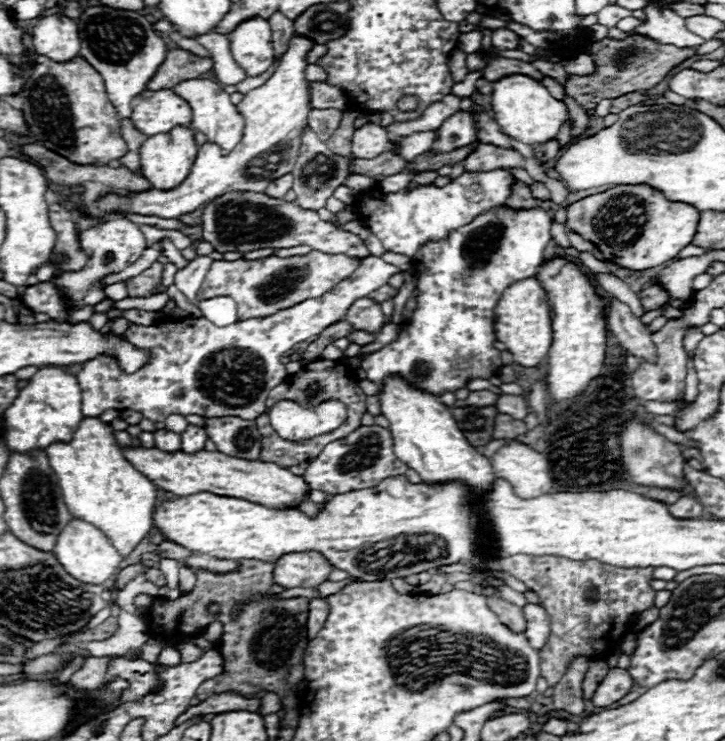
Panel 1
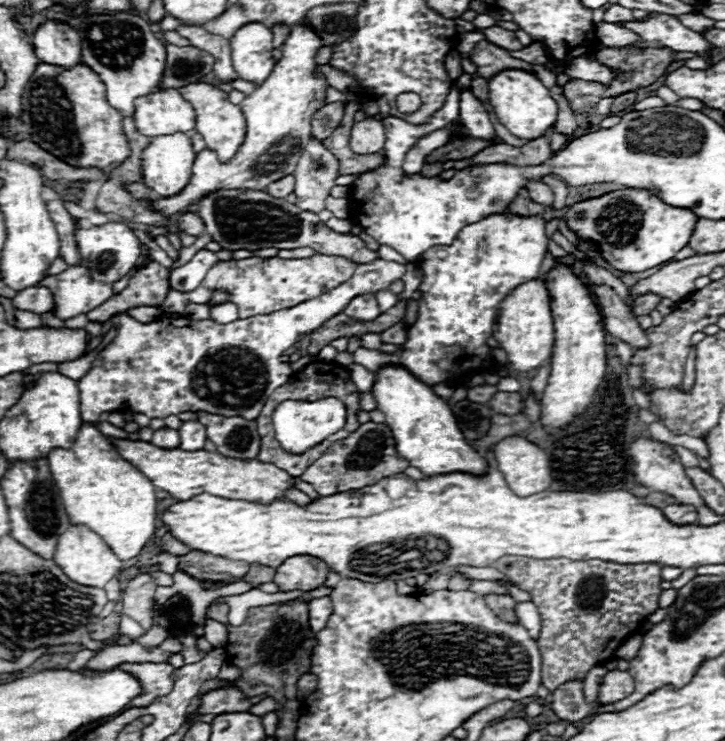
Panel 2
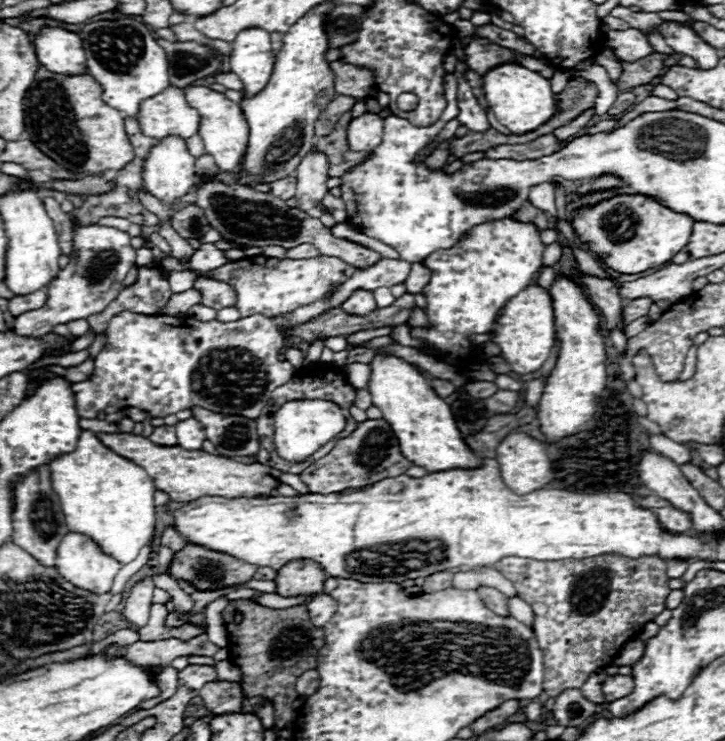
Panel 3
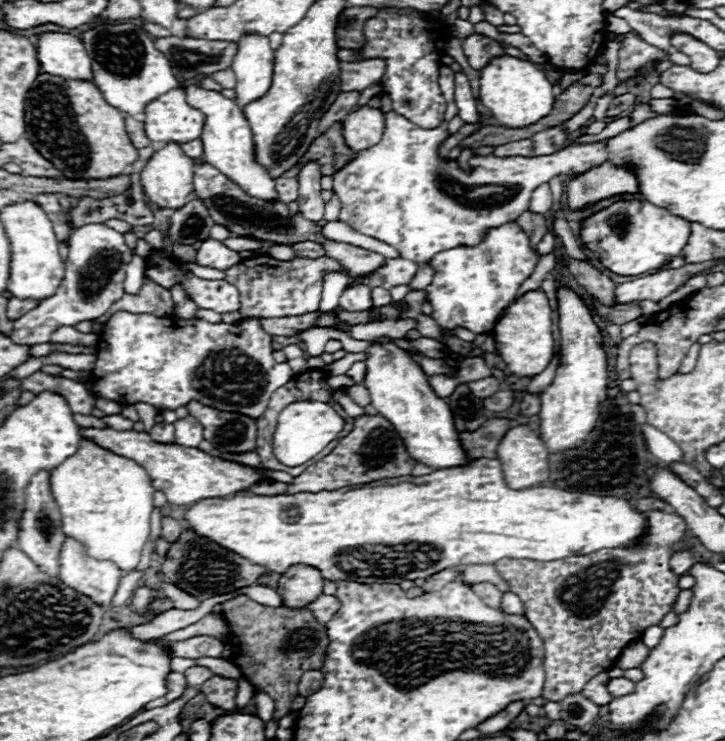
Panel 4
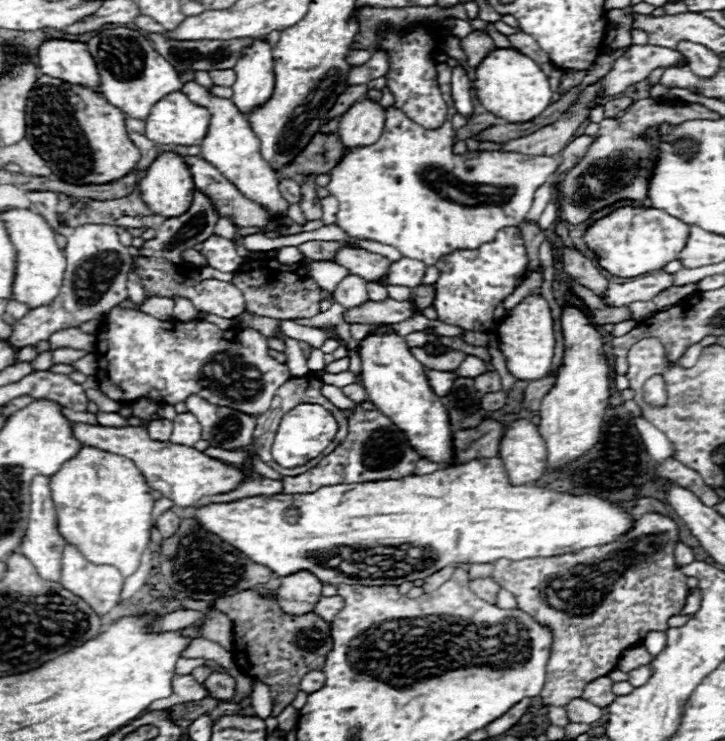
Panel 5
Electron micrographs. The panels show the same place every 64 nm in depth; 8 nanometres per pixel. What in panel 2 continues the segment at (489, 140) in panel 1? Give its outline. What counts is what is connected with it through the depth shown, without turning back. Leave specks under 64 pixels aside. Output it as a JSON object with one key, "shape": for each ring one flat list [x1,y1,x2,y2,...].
{"shape":[[464,90,460,94,460,120,466,124,470,136,474,136,474,138,482,138,482,140,498,138,496,130,488,118,488,110,468,90]]}

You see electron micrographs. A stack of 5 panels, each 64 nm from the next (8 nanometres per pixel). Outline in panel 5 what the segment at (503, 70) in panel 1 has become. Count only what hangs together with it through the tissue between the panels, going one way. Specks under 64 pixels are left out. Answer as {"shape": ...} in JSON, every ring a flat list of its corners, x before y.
{"shape":[[474,30,466,38,462,38,460,46,462,46,464,54,468,56,468,64,472,68,476,68,496,48,494,42,492,42,492,38,486,32,480,32,480,30]]}

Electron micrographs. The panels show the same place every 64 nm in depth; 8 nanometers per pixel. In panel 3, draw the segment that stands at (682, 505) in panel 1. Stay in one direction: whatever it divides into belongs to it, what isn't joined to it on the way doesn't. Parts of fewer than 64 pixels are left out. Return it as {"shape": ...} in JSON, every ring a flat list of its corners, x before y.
{"shape":[[666,506,666,508,660,508,660,510,654,510,660,518,660,524,670,530,670,532,688,532,692,530,692,518,690,514,678,510,678,508,672,508,672,506]]}

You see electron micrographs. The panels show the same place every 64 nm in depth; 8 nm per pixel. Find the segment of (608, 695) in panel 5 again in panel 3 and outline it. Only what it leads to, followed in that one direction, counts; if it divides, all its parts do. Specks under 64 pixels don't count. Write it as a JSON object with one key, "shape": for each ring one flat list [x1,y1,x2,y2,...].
{"shape":[[596,670,588,676,586,684,582,684,582,694,586,700,594,702,594,704,602,704,604,702,604,694,602,694,602,682,606,680,606,672,604,670]]}

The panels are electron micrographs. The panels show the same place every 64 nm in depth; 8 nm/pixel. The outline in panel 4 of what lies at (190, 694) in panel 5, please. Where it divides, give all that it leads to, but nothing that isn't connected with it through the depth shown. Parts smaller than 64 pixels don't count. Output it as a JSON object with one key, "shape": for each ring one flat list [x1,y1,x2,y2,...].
{"shape":[[170,672,170,674,168,674,168,680,166,680,166,686,168,686,168,694,166,694,166,696,162,696,162,698,158,698,158,700,152,700,150,704,146,704,148,708,164,706,164,704,168,704,168,702,176,700,176,698,184,692,184,688,186,688,184,674,180,674,180,672]]}

